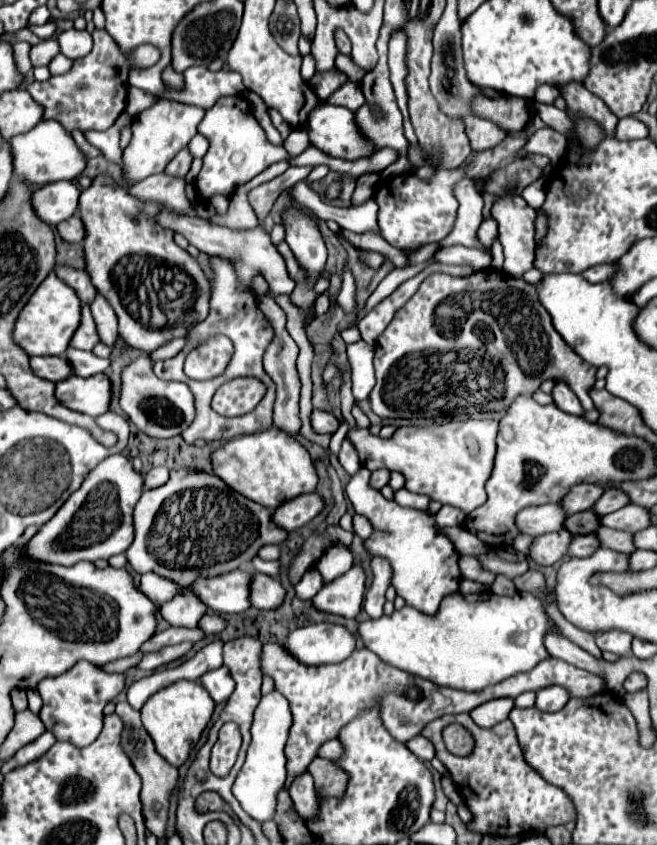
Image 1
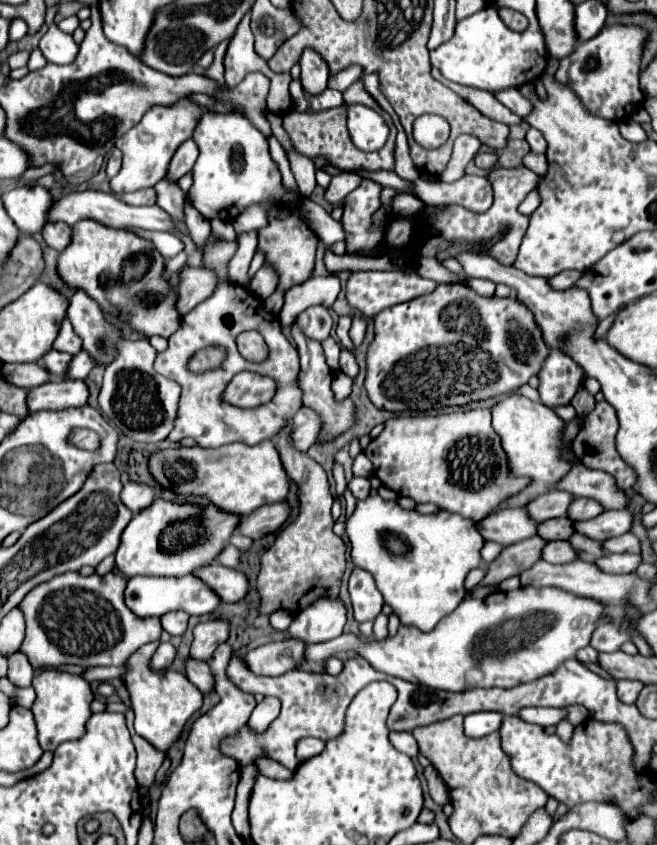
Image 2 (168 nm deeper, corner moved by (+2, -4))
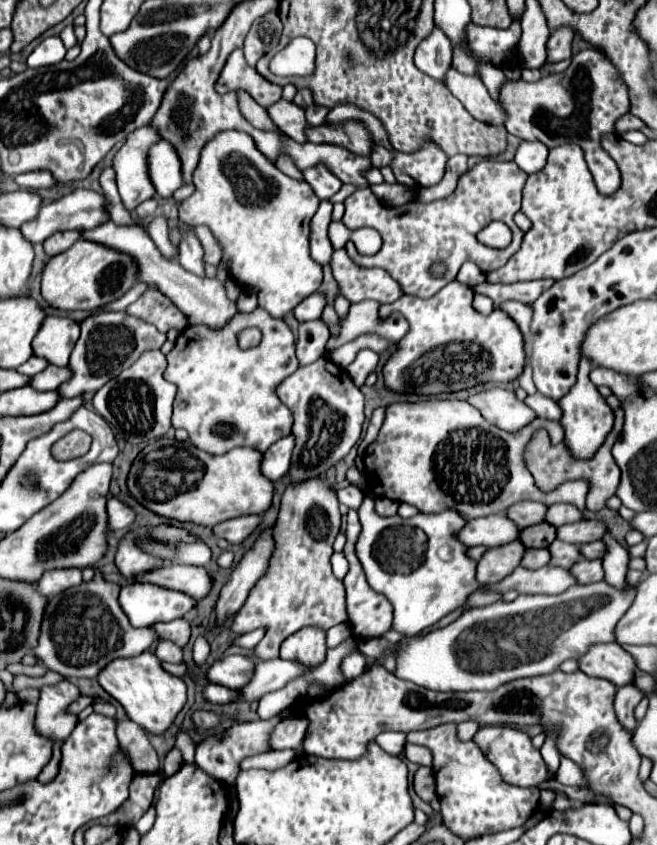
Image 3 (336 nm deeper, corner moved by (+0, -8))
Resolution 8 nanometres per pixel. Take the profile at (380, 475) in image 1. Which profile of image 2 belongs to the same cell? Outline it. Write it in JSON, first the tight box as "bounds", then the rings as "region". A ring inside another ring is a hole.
{"bounds":[348,478,370,500],"region":[[[352,478],[348,482],[348,490],[354,494],[356,500],[364,500],[370,494],[370,482],[366,478]]]}

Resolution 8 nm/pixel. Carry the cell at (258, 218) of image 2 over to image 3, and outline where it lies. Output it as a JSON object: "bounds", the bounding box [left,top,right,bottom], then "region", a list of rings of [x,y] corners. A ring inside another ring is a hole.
{"bounds":[84,222,238,326],"region":[[[114,222],[102,224],[102,228],[94,228],[94,232],[84,232],[84,238],[92,238],[94,242],[102,242],[114,250],[132,254],[134,260],[138,260],[138,280],[158,286],[162,294],[166,294],[190,320],[190,324],[208,324],[208,326],[222,326],[230,314],[236,314],[238,308],[232,300],[226,296],[224,284],[230,278],[230,266],[226,260],[218,264],[218,272],[214,278],[200,278],[190,272],[186,272],[178,262],[166,260],[160,256],[158,248],[154,248],[154,242],[150,240],[148,232],[142,226],[116,226]]]}

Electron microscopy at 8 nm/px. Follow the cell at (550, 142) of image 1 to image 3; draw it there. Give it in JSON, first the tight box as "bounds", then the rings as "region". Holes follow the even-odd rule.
{"bounds":[500,48,630,194],"region":[[[584,48],[572,56],[572,64],[562,74],[542,76],[532,84],[524,80],[510,80],[502,88],[500,100],[502,106],[508,104],[510,120],[506,122],[506,130],[510,134],[520,140],[538,140],[548,148],[568,142],[578,144],[586,152],[586,162],[598,190],[602,194],[612,194],[618,190],[618,166],[602,150],[600,138],[616,132],[616,120],[630,110],[630,96],[626,82],[606,54],[596,48]]]}

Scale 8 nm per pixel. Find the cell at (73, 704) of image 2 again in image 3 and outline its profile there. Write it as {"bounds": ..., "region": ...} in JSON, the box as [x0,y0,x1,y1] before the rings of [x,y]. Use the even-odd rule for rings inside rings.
{"bounds":[36,682,80,742],"region":[[[58,682],[52,686],[40,688],[40,700],[38,700],[38,712],[36,712],[36,732],[40,736],[46,736],[52,742],[66,740],[78,724],[78,714],[72,714],[68,710],[70,704],[76,702],[78,698],[80,698],[80,690],[72,682]]]}

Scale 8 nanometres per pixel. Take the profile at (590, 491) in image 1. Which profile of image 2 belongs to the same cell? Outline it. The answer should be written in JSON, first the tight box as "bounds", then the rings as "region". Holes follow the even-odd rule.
{"bounds":[524,490,574,522],"region":[[[550,490],[550,492],[546,492],[544,496],[538,496],[536,500],[528,502],[524,508],[526,508],[528,516],[532,516],[532,520],[542,522],[542,520],[566,516],[566,510],[568,510],[572,498],[574,498],[574,496],[570,496],[568,492]]]}

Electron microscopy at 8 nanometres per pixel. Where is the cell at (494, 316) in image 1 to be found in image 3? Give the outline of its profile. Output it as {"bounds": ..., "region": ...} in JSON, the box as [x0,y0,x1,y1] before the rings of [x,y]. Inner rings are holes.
{"bounds":[379,280,526,396],"region":[[[452,280],[446,284],[434,298],[422,300],[418,296],[402,296],[398,302],[381,305],[379,313],[381,318],[386,318],[392,312],[400,312],[408,324],[408,334],[396,344],[396,352],[388,358],[382,368],[384,384],[388,390],[398,394],[416,394],[416,396],[438,396],[444,392],[460,392],[468,390],[486,382],[514,382],[526,364],[526,350],[524,350],[524,336],[518,324],[500,308],[494,308],[488,316],[480,314],[472,306],[472,290],[466,284]]]}

